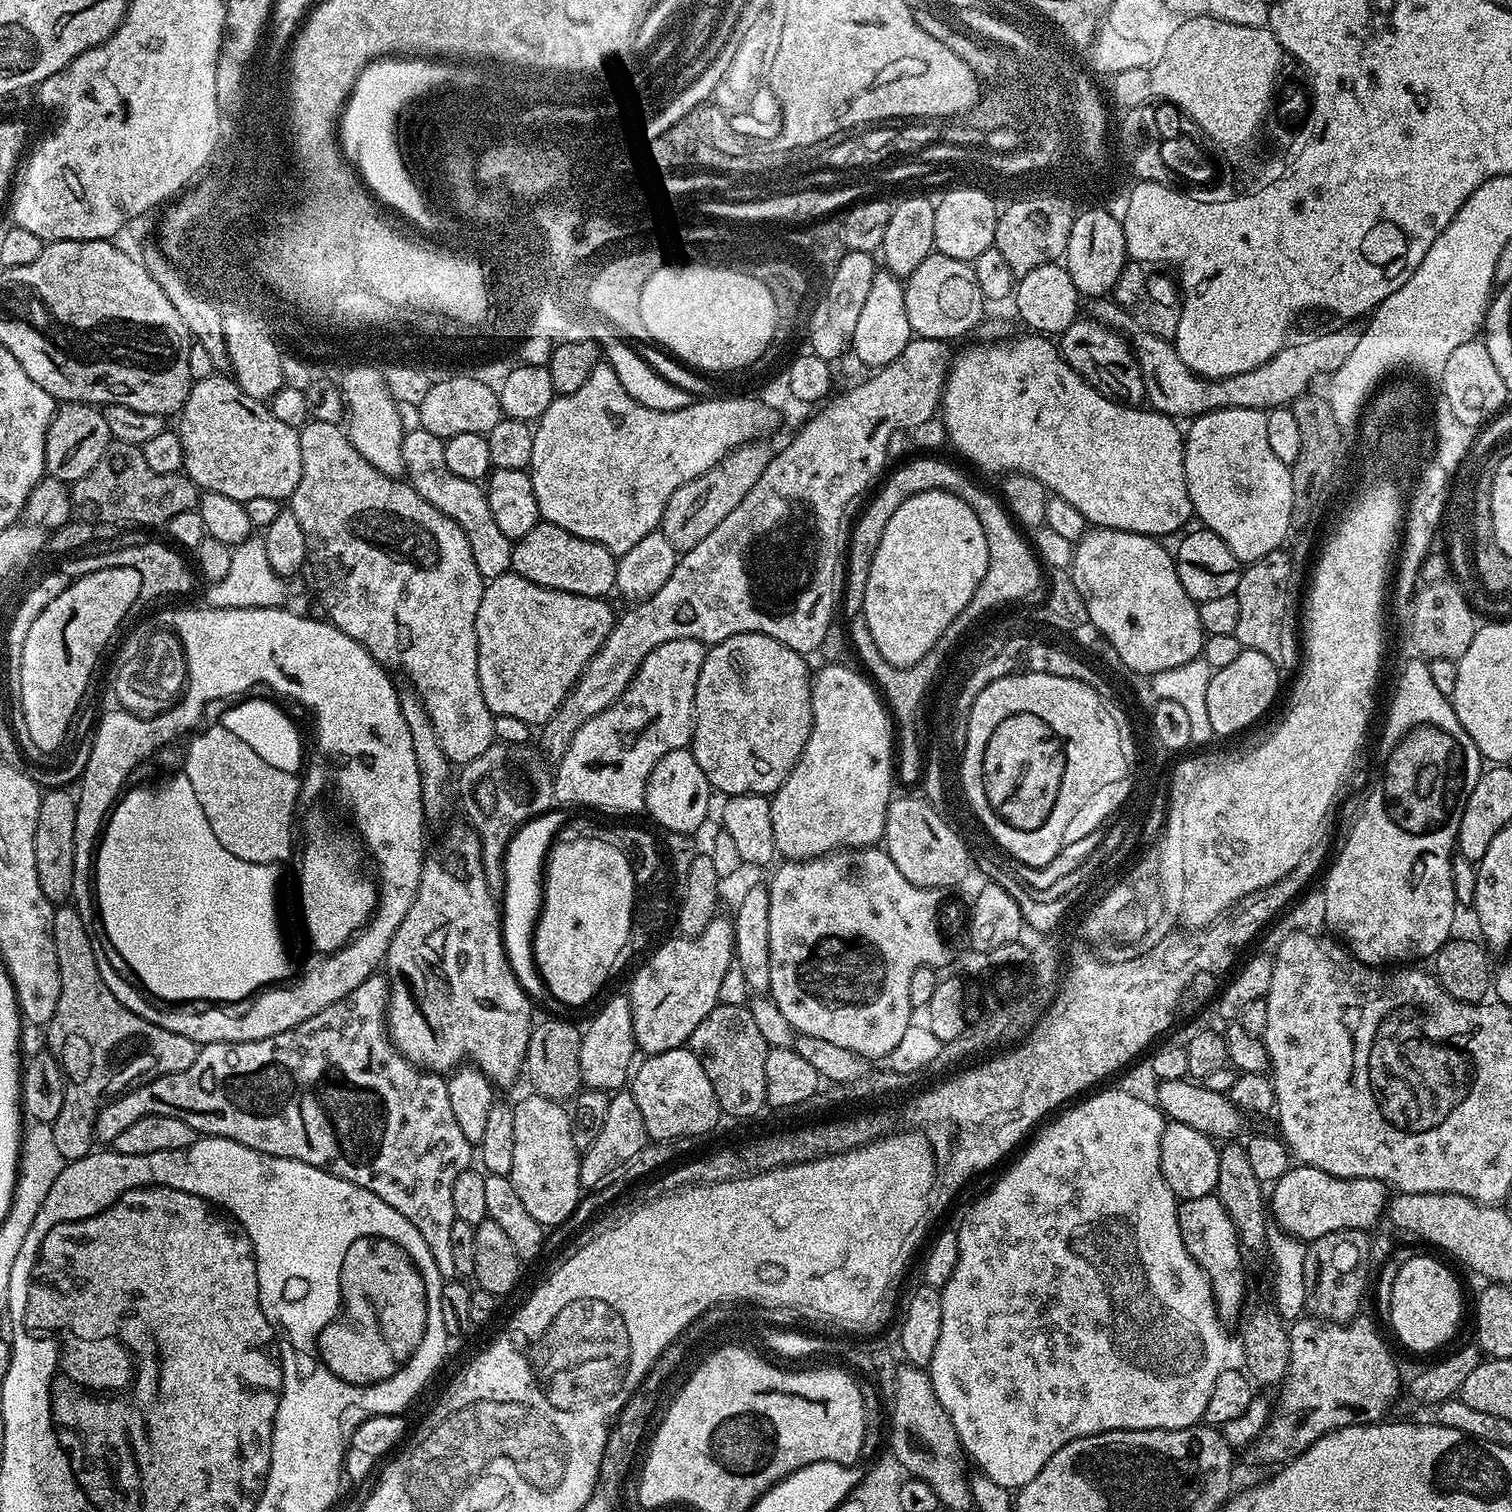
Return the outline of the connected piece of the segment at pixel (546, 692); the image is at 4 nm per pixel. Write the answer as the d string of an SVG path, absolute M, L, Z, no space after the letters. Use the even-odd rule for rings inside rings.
M515 574L487 581L475 618L475 638L479 646L479 685L492 714L519 718L530 726L548 721L615 624L615 613L606 603L601 597L550 590Z

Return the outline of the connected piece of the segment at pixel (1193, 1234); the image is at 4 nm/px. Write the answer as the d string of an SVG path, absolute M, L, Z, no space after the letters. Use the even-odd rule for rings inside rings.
M1215 1194L1183 1201L1178 1207L1178 1230L1182 1230L1182 1242L1186 1242L1190 1258L1194 1258L1198 1266L1202 1266L1202 1270L1208 1275L1208 1281L1212 1283L1212 1293L1221 1320L1239 1321L1246 1308L1243 1260L1245 1257L1242 1255L1240 1241L1236 1239L1234 1222L1230 1222L1230 1214L1226 1214L1222 1202Z

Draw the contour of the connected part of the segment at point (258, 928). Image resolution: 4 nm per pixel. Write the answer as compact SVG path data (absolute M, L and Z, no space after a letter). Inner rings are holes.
M128 795L128 800L120 804L120 812L116 812L116 820L112 820L112 828L108 828L108 840L104 840L104 852L100 852L100 868L96 868L96 876L100 876L100 884L96 886L100 886L110 936L122 950L122 954L142 974L142 980L146 980L150 1000L160 1004L160 1008L180 1008L180 1004L184 1004L184 1008L232 1008L232 1012L244 1012L244 1008L248 1008L248 1004L252 1004L256 998L256 992L260 992L260 988L268 988L268 968L272 968L272 976L276 976L276 968L280 968L280 977L284 981L289 979L284 973L284 960L290 955L290 949L284 945L284 936L280 933L280 916L276 913L276 892L270 885L264 884L264 872L266 868L263 864L228 860L228 856L220 852L220 844L212 840L212 832L208 832L208 824L204 824L204 812L200 812L196 796L188 796L188 800L184 800L184 796L180 796L180 800L152 800L152 796ZM134 938L142 938L142 942L134 944Z

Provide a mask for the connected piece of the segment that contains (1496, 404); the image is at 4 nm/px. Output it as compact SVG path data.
M1480 338L1462 342L1462 346L1450 353L1446 370L1442 370L1440 375L1438 387L1444 391L1442 400L1449 404L1454 417L1475 429L1487 425L1508 404L1507 400L1510 400L1506 382L1502 382L1498 369L1490 359L1490 350L1486 350L1483 339Z

